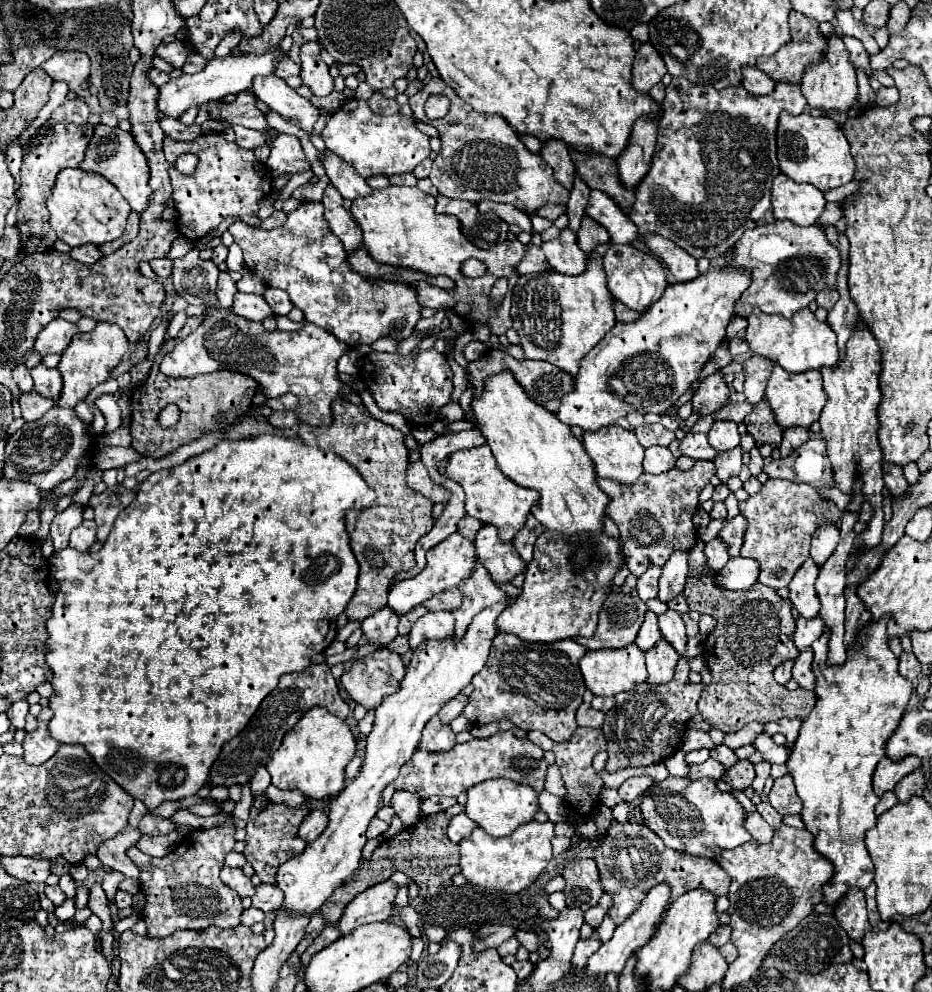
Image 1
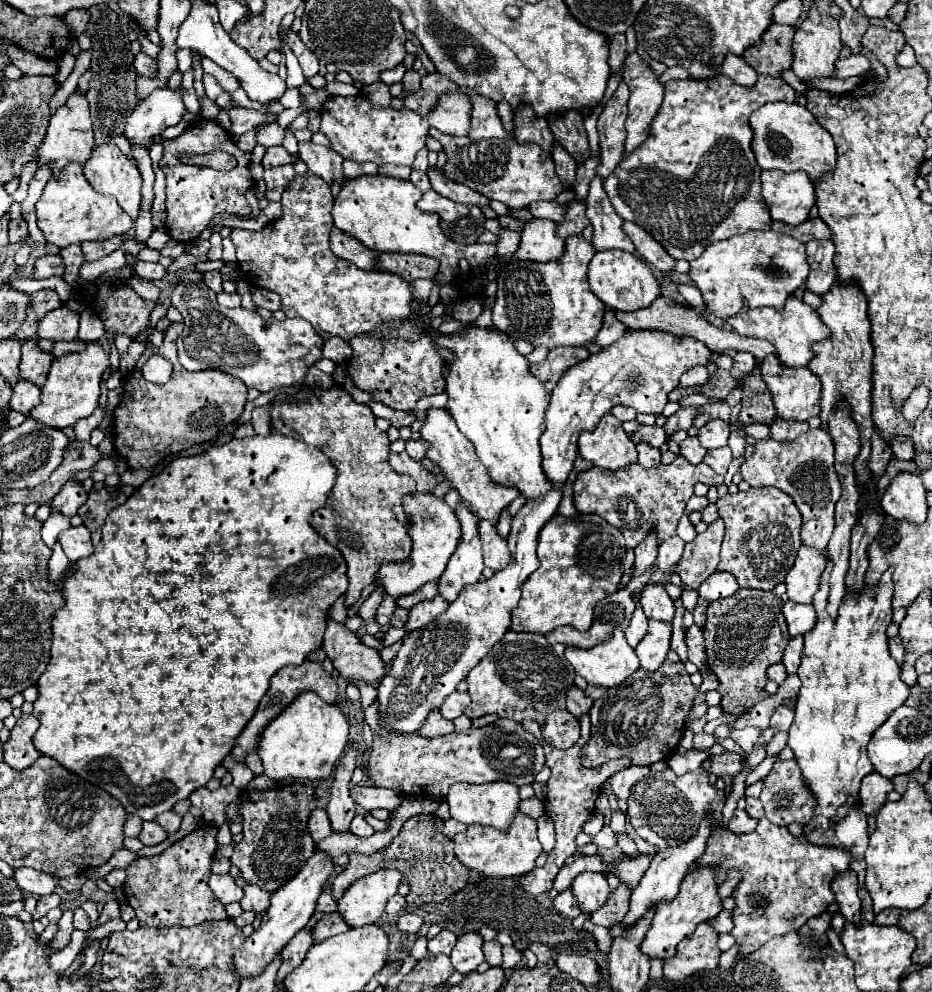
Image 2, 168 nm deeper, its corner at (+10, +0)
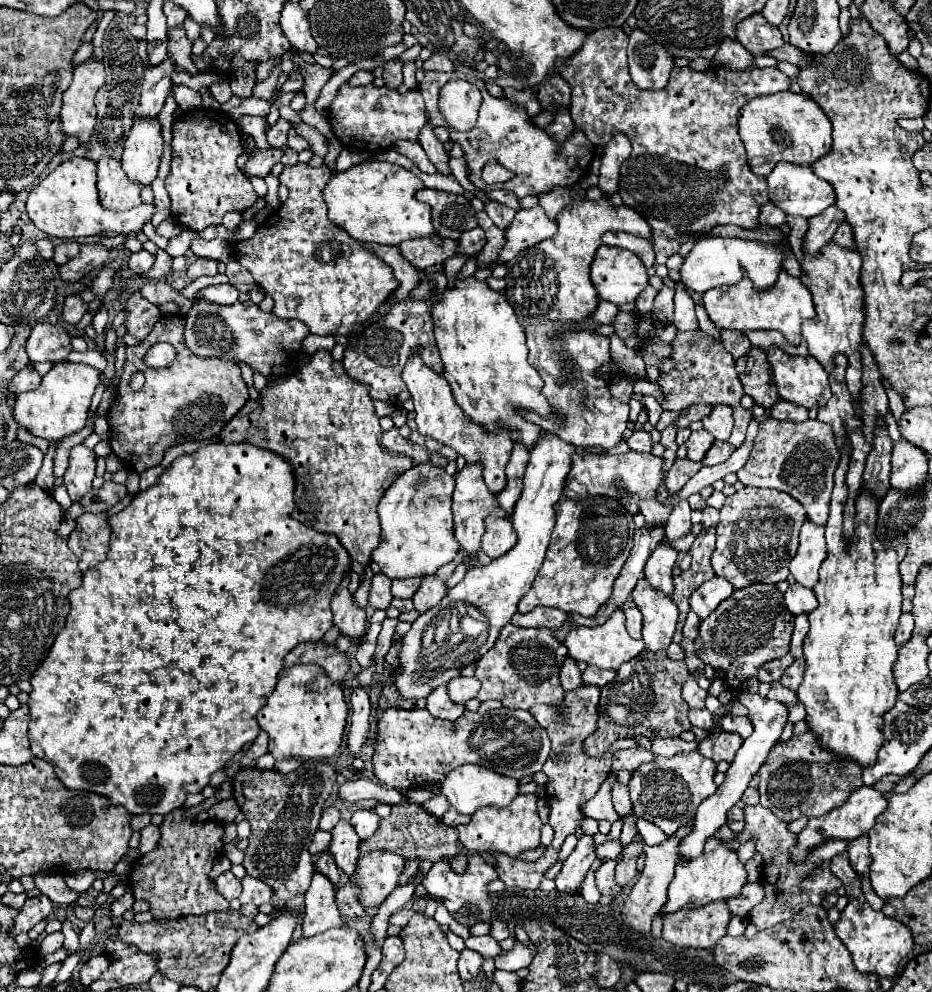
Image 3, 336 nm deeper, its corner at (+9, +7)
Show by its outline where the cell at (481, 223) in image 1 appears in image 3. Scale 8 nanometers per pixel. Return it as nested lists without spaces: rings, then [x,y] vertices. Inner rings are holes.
[[[424,187],[416,193],[416,199],[432,207],[432,221],[440,237],[460,239],[464,231],[478,227],[478,213],[464,195]]]

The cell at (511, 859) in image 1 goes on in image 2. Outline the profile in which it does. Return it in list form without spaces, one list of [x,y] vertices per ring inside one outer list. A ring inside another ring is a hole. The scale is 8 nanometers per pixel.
[[[517,812],[509,830],[493,830],[493,826],[469,826],[467,832],[453,838],[457,858],[471,870],[493,876],[493,878],[513,878],[527,874],[535,868],[537,856],[543,852],[537,840],[535,820],[523,812]]]

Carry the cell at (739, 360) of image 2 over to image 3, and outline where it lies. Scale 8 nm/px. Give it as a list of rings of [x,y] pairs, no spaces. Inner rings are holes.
[[[722,331],[722,345],[734,359],[740,359],[752,347],[742,331]]]

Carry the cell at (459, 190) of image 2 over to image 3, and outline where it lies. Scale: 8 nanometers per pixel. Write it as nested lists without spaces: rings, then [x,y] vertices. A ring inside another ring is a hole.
[[[426,125],[426,127],[422,129],[422,135],[420,135],[420,141],[418,141],[418,143],[420,143],[422,149],[426,151],[428,159],[434,163],[434,167],[438,169],[438,173],[450,175],[450,167],[446,165],[450,157],[448,157],[448,153],[446,153],[444,145],[436,139],[436,135],[434,135],[434,131],[432,131],[432,125]]]

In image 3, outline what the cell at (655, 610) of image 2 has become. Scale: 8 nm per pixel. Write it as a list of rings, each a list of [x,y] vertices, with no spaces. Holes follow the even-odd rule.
[[[666,541],[654,549],[644,569],[646,581],[652,585],[652,589],[664,595],[672,595],[672,589],[674,589],[672,587],[672,567],[676,559],[678,559],[678,551],[672,549]]]

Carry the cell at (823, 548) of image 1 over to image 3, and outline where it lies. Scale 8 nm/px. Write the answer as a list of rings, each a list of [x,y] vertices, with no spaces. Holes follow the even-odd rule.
[[[766,419],[760,423],[750,459],[736,475],[744,485],[780,489],[792,495],[806,509],[810,523],[826,525],[838,459],[840,453],[830,425],[816,419],[808,419],[804,423]]]

